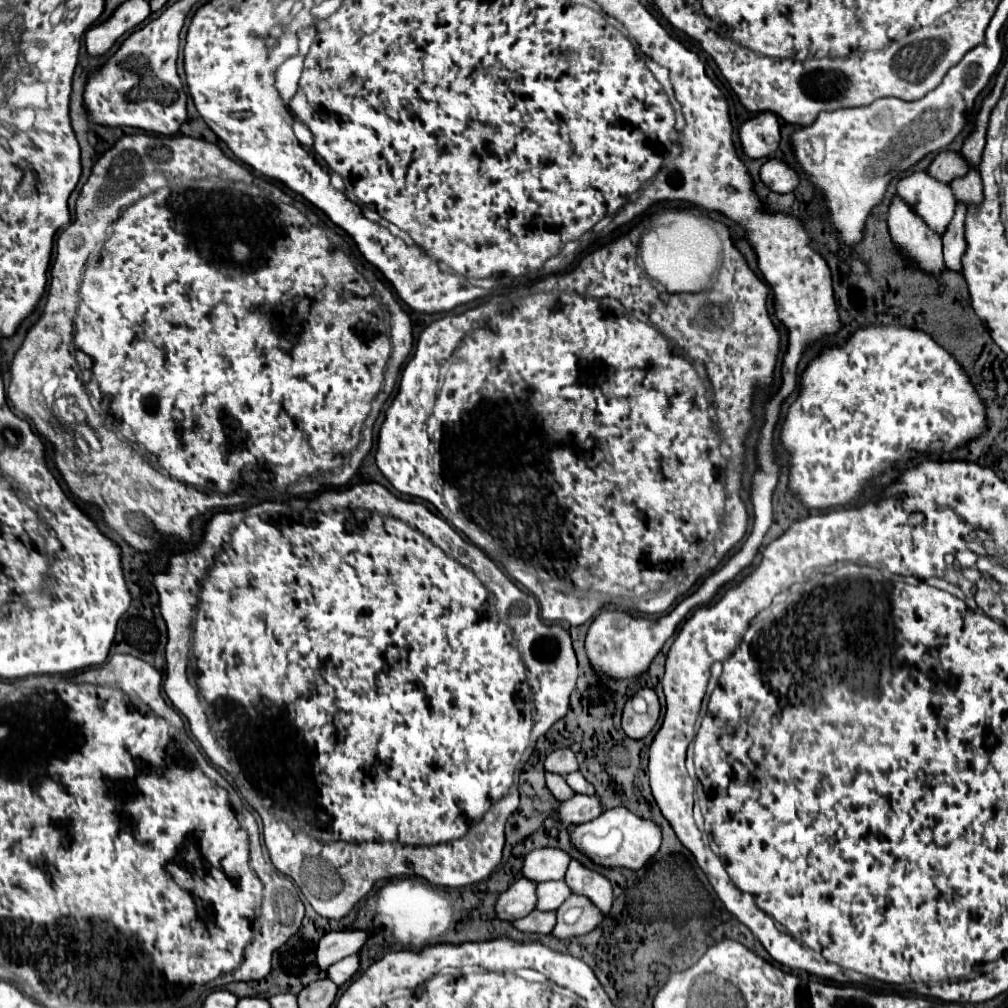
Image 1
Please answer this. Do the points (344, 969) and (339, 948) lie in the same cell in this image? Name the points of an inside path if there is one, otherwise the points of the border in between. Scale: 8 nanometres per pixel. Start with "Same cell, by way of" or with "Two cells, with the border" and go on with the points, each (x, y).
Two cells, with the border (326, 970), (331, 964), (335, 964), (335, 962), (347, 958), (347, 956), (358, 954)

